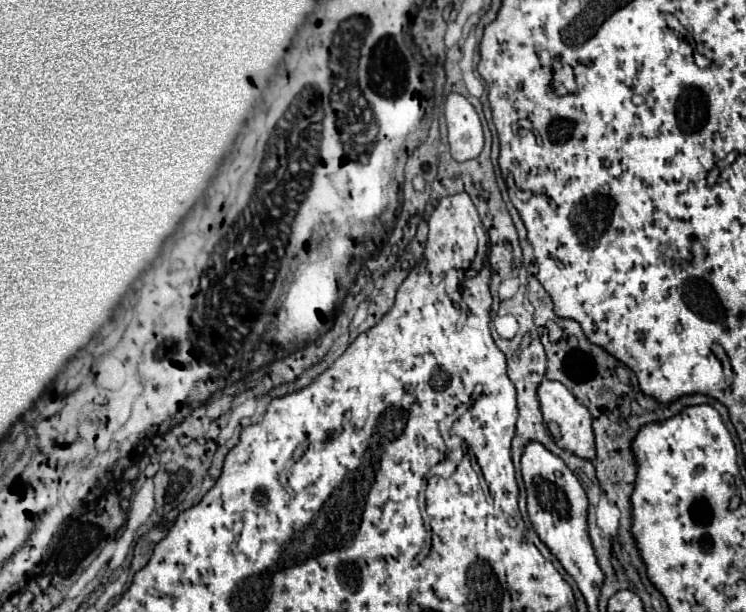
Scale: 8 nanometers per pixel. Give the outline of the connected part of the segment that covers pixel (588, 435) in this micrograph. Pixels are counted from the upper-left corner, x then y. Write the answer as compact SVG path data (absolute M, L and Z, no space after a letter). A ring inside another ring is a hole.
M543 380L537 388L537 396L539 396L545 426L555 424L559 428L559 434L551 434L553 440L557 442L557 446L565 448L581 458L589 458L589 460L595 458L595 454L593 454L593 428L591 428L589 410L585 410L585 406L581 406L581 402L577 402L577 398L573 398L573 394L561 382Z

